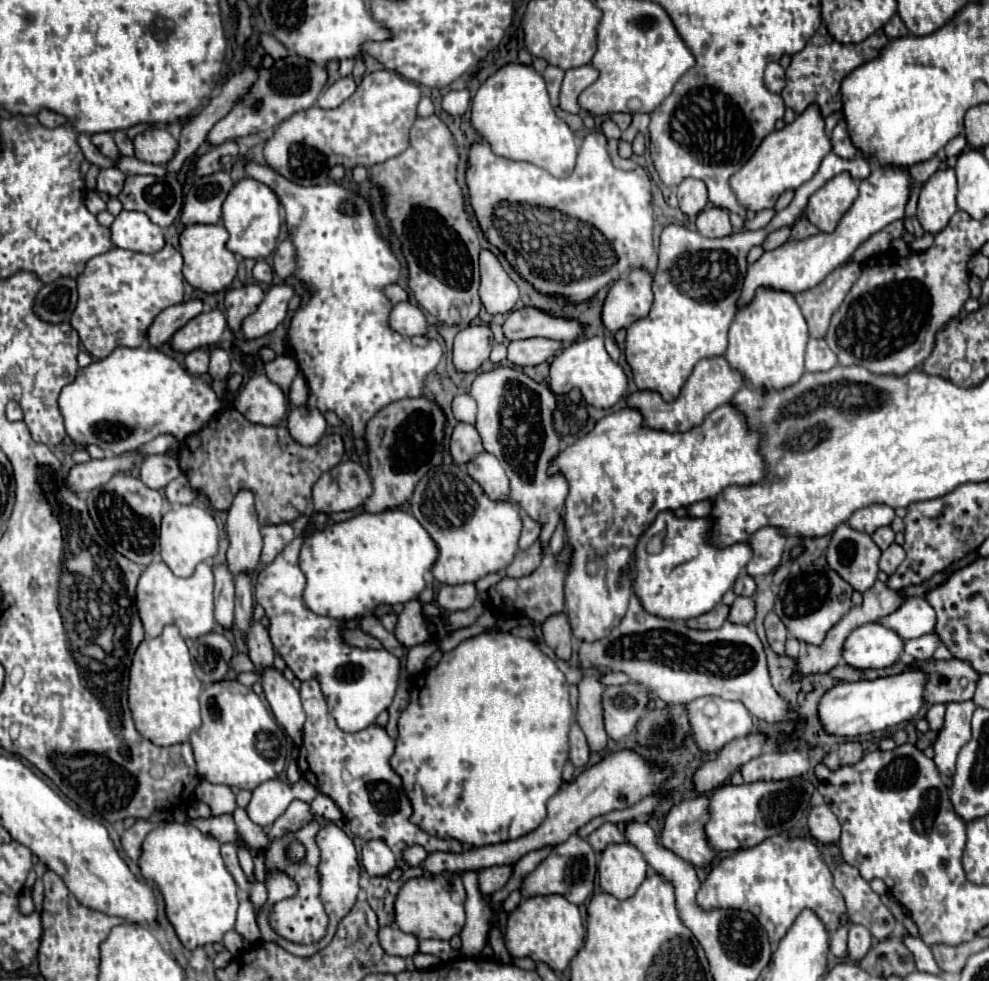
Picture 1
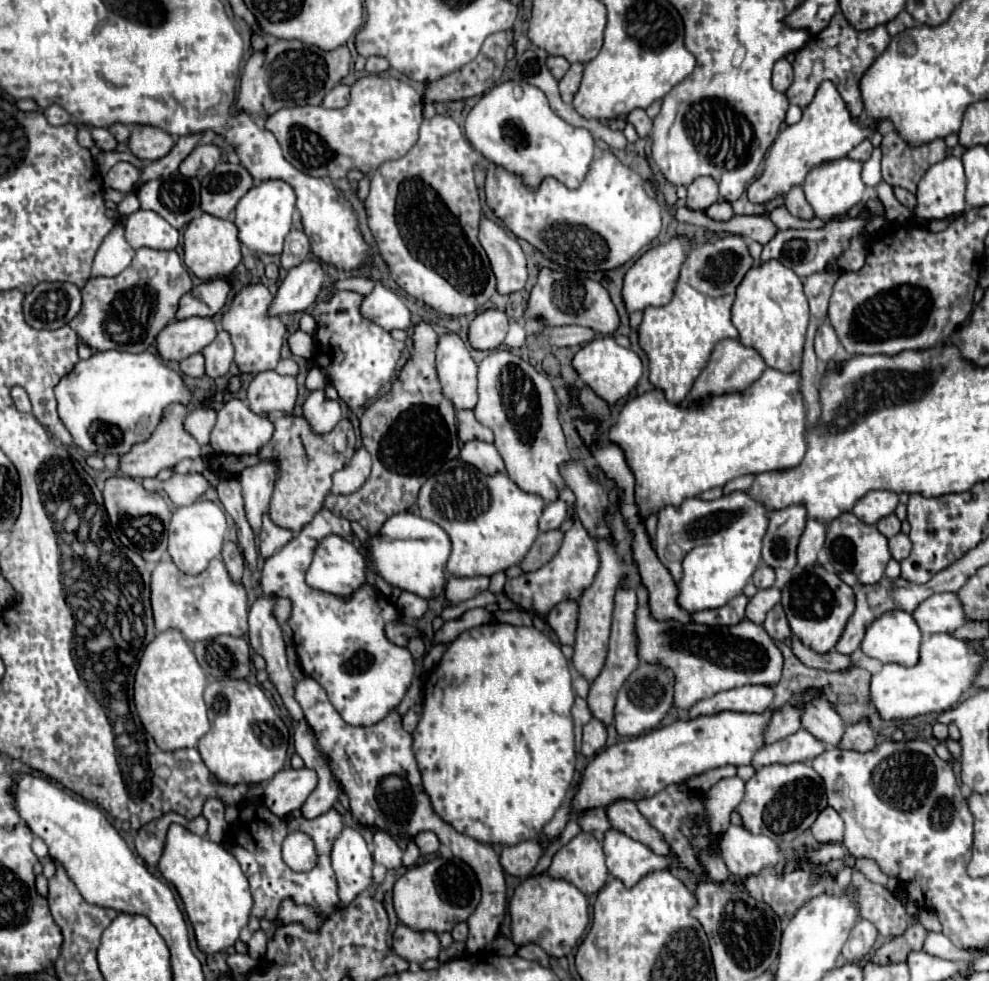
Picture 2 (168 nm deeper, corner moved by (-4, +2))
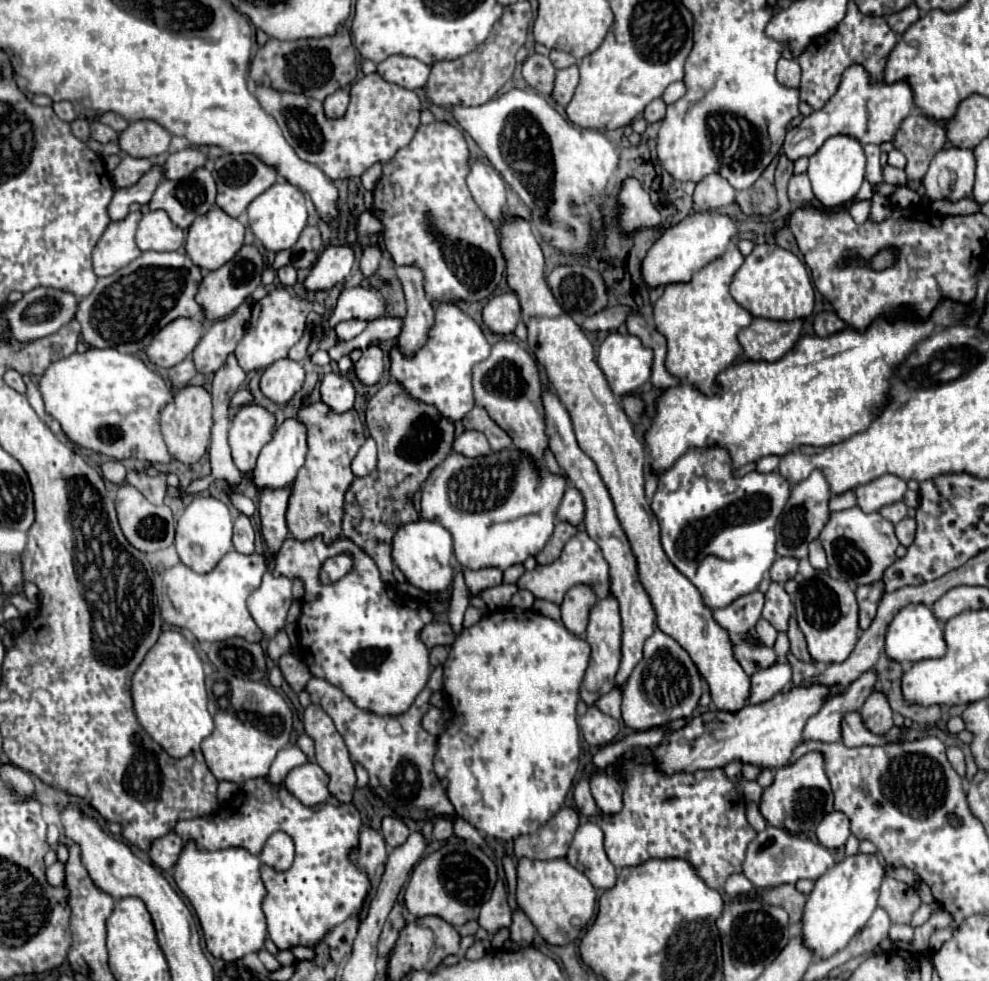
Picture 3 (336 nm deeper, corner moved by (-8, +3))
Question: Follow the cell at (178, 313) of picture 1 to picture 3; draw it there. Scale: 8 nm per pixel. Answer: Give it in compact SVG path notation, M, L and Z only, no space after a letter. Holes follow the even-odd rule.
M243 246L229 264L221 266L219 270L207 272L195 296L197 304L203 308L203 316L209 320L219 320L229 316L261 284L261 272L263 272L263 258L257 246Z

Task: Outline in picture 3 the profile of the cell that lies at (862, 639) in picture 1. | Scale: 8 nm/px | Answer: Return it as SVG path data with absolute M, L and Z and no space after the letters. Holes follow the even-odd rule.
M909 604L901 608L887 626L885 654L895 662L919 662L927 658L941 658L945 654L943 626L933 616L931 608L927 608L925 604Z

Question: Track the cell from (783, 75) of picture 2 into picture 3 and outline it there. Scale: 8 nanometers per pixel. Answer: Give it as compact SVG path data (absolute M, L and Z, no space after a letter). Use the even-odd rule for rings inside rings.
M781 58L777 62L777 80L779 80L779 84L783 84L787 88L799 88L799 78L801 78L801 68L799 68L797 60Z

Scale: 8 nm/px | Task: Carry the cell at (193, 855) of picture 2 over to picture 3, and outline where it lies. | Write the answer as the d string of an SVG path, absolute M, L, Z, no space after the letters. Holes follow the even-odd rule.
M185 840L183 844L183 852L175 862L175 882L193 904L203 928L207 950L215 958L239 960L241 956L263 948L267 928L261 910L265 888L259 878L259 864L261 860L245 848L209 852L199 850L195 840Z

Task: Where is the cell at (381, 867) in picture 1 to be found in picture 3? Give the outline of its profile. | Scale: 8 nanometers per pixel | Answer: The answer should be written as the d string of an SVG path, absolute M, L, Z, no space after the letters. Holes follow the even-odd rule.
M383 818L381 836L389 848L399 848L399 844L405 844L409 836L409 828L397 818Z

